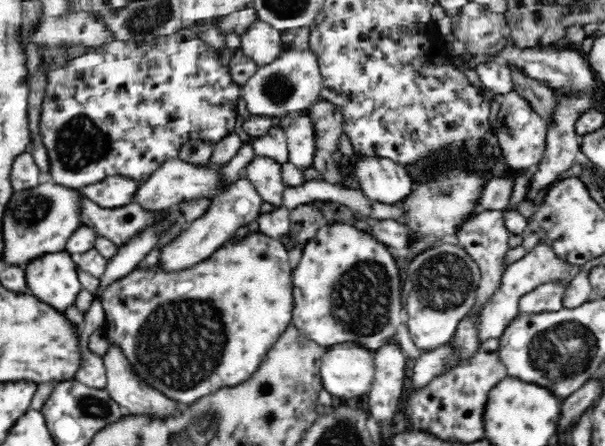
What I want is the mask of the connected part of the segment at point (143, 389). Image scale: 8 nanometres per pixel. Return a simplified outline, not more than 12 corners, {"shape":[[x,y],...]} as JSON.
{"shape":[[109,339],[105,389],[130,414],[168,418],[178,401],[146,384]]}

